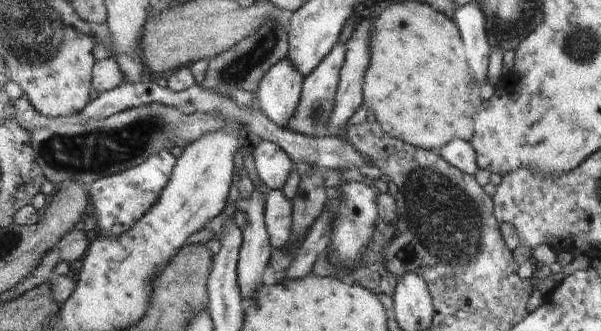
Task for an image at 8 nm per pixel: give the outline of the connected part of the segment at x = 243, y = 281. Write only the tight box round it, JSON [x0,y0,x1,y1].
[236,189,272,301]

